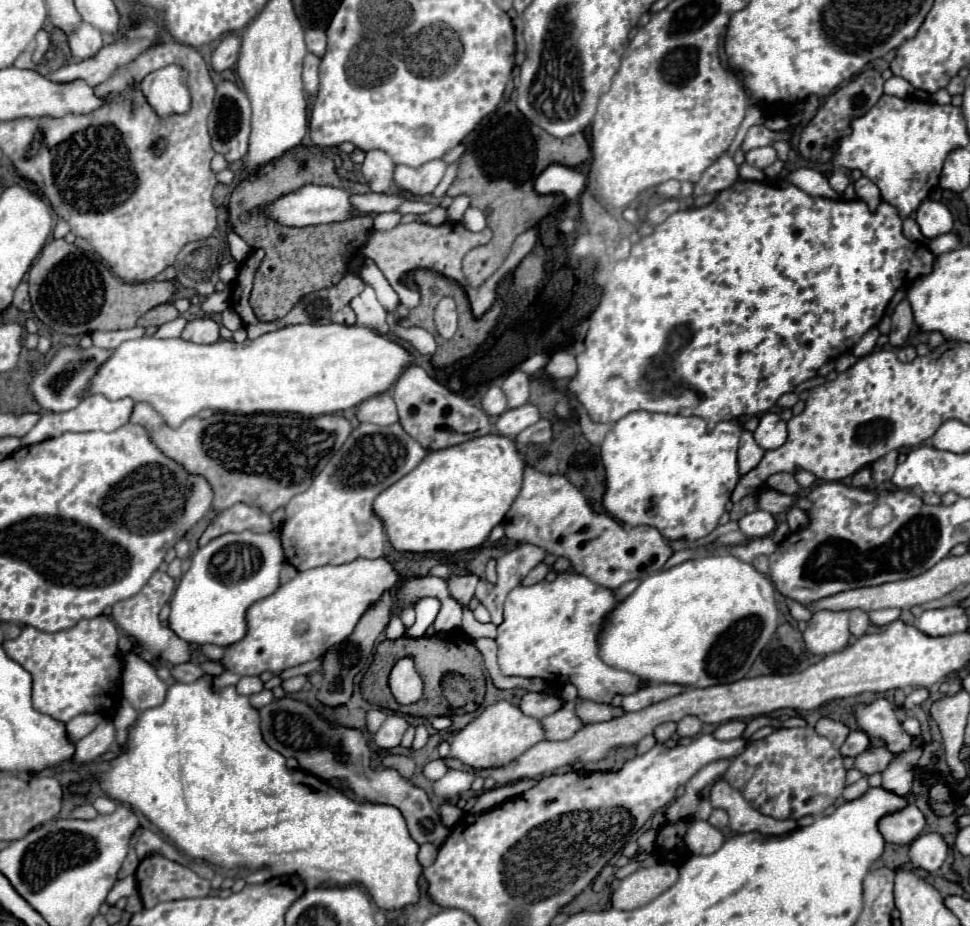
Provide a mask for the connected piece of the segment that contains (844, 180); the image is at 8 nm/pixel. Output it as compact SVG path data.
M834 172L834 174L830 176L830 186L832 186L836 192L844 192L848 184L850 184L850 178L848 178L844 172Z

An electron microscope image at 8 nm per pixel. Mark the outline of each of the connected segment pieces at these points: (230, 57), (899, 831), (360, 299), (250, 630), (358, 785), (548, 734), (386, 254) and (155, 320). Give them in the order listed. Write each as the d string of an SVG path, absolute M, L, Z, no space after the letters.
M226 36L212 54L212 60L210 60L212 68L216 72L224 72L232 68L238 60L238 50L240 50L240 40L236 36Z
M906 806L906 810L900 810L898 814L886 814L878 822L882 836L890 844L910 844L914 838L918 838L926 826L924 814L914 806Z
M366 286L352 302L350 302L352 310L356 312L358 318L358 326L362 328L370 328L376 334L388 334L390 326L386 320L386 310L382 310L382 306L378 306L378 300L374 298L374 290L370 290L370 286Z
M358 558L342 566L320 566L320 568L298 572L296 578L276 588L274 594L254 602L248 608L246 636L240 642L234 642L224 648L224 658L220 660L220 664L224 666L224 670L234 672L238 676L260 676L266 670L280 674L286 668L316 660L328 648L346 640L352 634L354 626L358 624L358 618L362 618L362 614L366 612L366 606L370 606L370 602L376 602L382 596L382 592L390 590L396 582L400 582L400 576L392 568L392 564L384 558L376 558L376 560Z
M292 698L274 700L268 706L260 708L260 718L262 736L266 738L266 744L286 758L296 758L302 770L308 770L324 780L344 780L360 800L366 798L370 802L390 802L392 806L398 806L398 810L404 812L404 818L408 820L408 830L418 844L432 842L440 848L446 842L450 828L442 824L438 812L430 806L430 798L424 798L424 790L404 780L396 770L370 768L370 750L360 730L344 726L334 728L324 718L320 718L310 706Z
M568 684L560 690L560 696L566 700L566 706L558 710L558 714L550 714L540 720L546 740L566 740L570 738L570 734L576 734L584 726L582 722L578 722L578 718L574 718L576 688Z
M398 224L396 228L388 232L378 232L372 230L368 236L368 242L364 244L362 252L366 252L368 258L372 258L386 274L386 278L394 284L398 282L404 272L408 272L408 264L412 264L410 270L416 268L416 264L422 264L420 258L436 258L436 264L442 260L442 266L450 268L462 268L462 258L466 252L470 252L474 246L486 244L490 240L490 230L480 230L480 232L470 232L462 224L440 224L440 226L430 226L430 224Z
M168 302L168 304L162 304L162 306L156 306L156 308L148 310L144 316L140 316L138 324L146 326L146 328L158 328L158 326L162 326L166 322L172 322L178 316L180 316L180 312Z

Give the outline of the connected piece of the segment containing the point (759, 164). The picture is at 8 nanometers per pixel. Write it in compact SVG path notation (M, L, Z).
M766 146L766 148L754 148L750 152L746 152L746 162L754 168L760 168L764 170L766 166L774 164L776 162L776 150L772 146Z

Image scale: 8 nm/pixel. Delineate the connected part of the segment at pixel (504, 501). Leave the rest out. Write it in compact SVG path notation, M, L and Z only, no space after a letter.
M486 434L446 450L430 452L412 472L386 488L374 502L376 514L386 522L386 534L392 546L400 552L460 552L480 546L490 530L502 524L506 512L522 488L526 454L516 448L516 442L502 434Z

